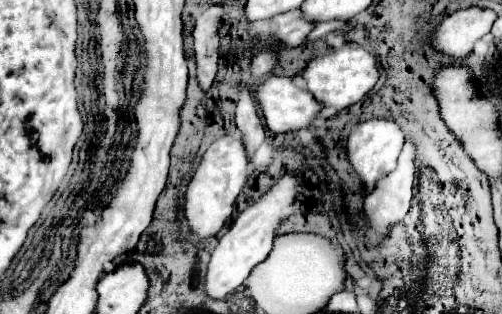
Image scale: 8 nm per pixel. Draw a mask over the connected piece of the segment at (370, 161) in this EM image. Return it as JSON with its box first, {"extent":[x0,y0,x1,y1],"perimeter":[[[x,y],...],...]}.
{"extent":[347,119,403,195],"perimeter":[[[369,119],[353,129],[347,139],[347,159],[361,181],[361,191],[369,195],[377,181],[395,169],[395,161],[403,147],[403,131],[395,121],[389,119]]]}

